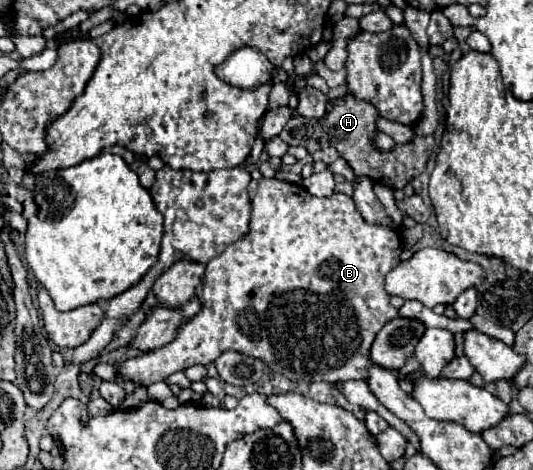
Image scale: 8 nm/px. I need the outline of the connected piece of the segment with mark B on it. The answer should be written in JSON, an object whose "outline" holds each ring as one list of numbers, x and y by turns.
{"outline":[[260,178,258,182,258,194,252,202,252,214,250,214,250,230,240,238,236,240,234,244,230,244,222,254,218,254,216,258,212,258,208,264,206,264,206,272,204,272,204,278,200,282,200,286,196,288,196,296,200,298,202,302,202,310,200,314,196,314,190,322,182,324,174,342,158,348,158,350,152,350,144,356,138,356,138,358,130,358,122,364,122,368,118,370,118,376,120,380,132,380,136,384,142,384,142,386,150,386,152,382,158,382,158,380,164,380,168,378,170,374,178,372,178,370,186,370,190,366,196,366,196,364,210,364,214,362,224,350,236,350,240,354,246,354,246,356,252,356,252,358,260,358,264,360,274,372,286,376,288,380,294,380,294,382,344,382,344,380,358,380,358,378,366,378,366,368,370,364,370,348,372,348,372,342,376,338,376,334,382,330,382,326,386,322,390,322,392,318,398,316,398,308,394,308,390,304,390,294,384,290,384,278,386,274,396,268,396,264,400,262,400,252,402,252,402,240,400,240,400,234,396,228,388,226,388,224,368,224,360,212,356,210,354,206,354,200,346,194,332,194,332,196,326,196,326,198,316,198,312,196,310,192,306,192,300,184,290,184,290,182,280,182,276,178,268,180,268,178]]}

